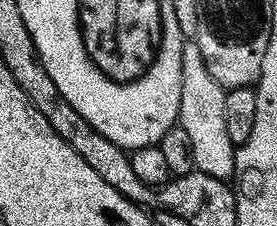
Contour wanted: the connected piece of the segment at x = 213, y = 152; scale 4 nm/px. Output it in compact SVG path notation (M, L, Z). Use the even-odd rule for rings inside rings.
M195 42L185 43L182 54L182 106L178 124L186 130L186 134L190 134L190 142L194 142L196 171L225 182L235 177L238 151L230 138L230 130L226 130L227 97L226 89L210 78L210 70L206 70L206 62L202 62L202 50Z

